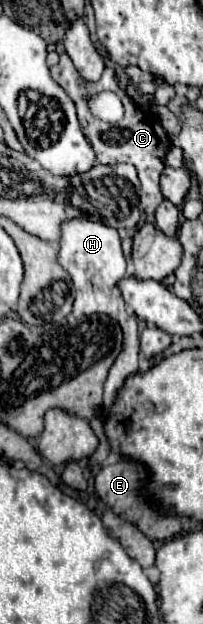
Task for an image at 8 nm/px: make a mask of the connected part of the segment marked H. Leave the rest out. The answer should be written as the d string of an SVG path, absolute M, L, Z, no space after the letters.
M88 218L66 220L60 226L58 264L70 274L70 278L74 282L76 298L74 298L72 314L76 318L90 316L90 314L108 314L120 324L120 328L124 332L122 362L114 362L114 366L110 368L108 380L104 384L104 408L110 408L124 378L128 378L130 374L134 374L138 370L138 350L140 350L138 322L136 322L136 318L126 314L124 298L122 298L122 292L118 286L126 274L126 258L120 248L120 236L114 228L108 228L102 222L92 222Z

